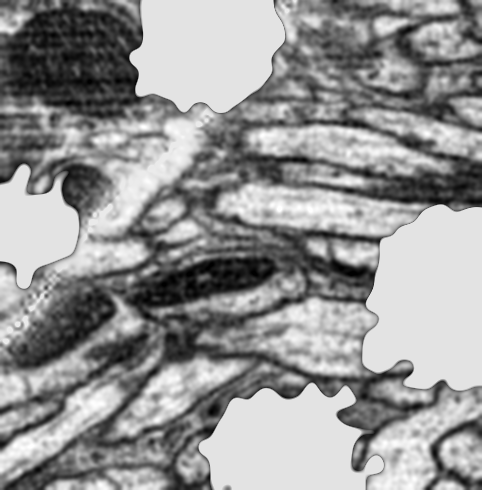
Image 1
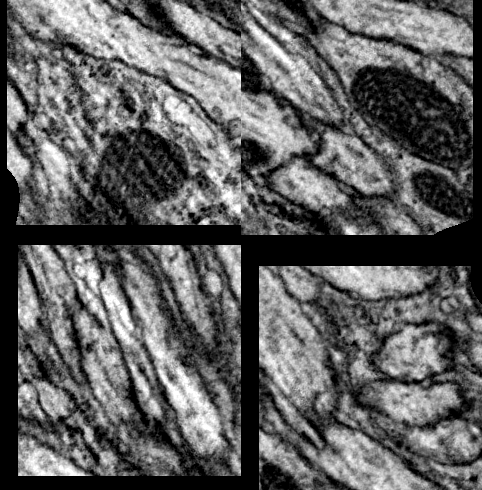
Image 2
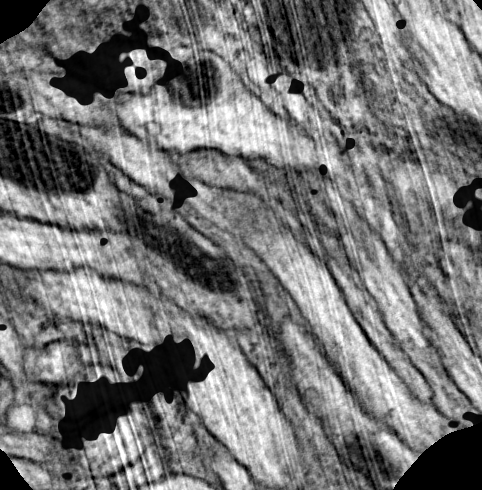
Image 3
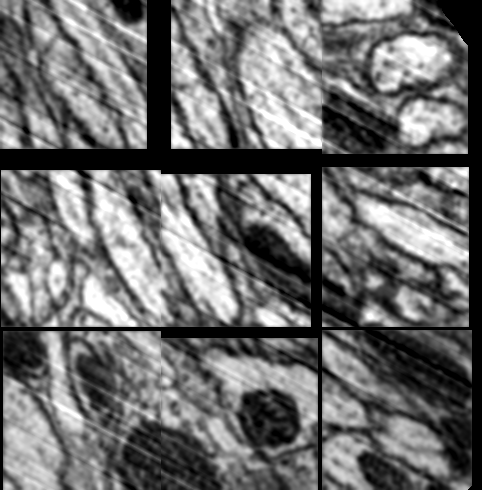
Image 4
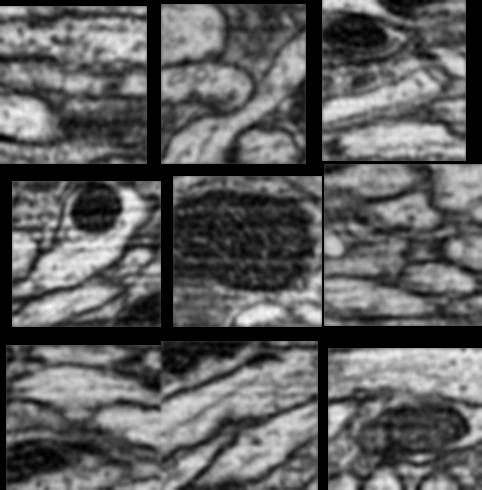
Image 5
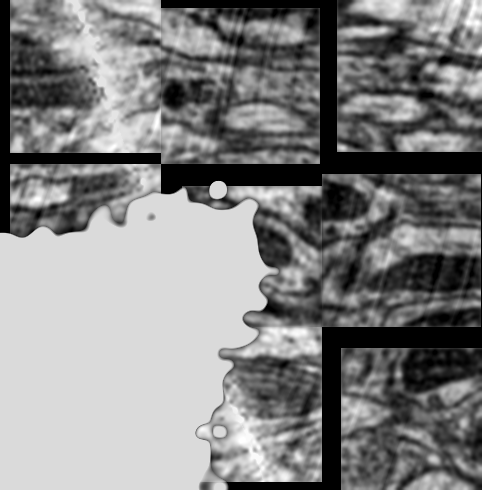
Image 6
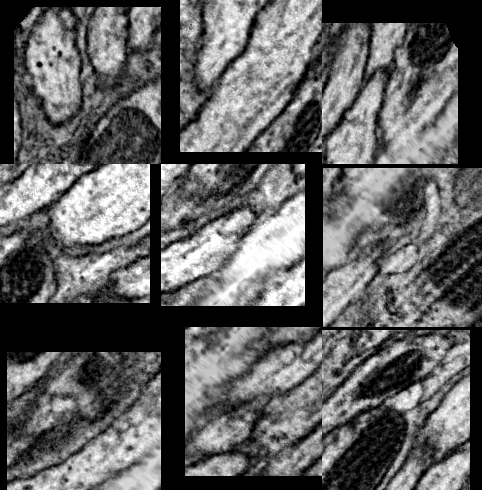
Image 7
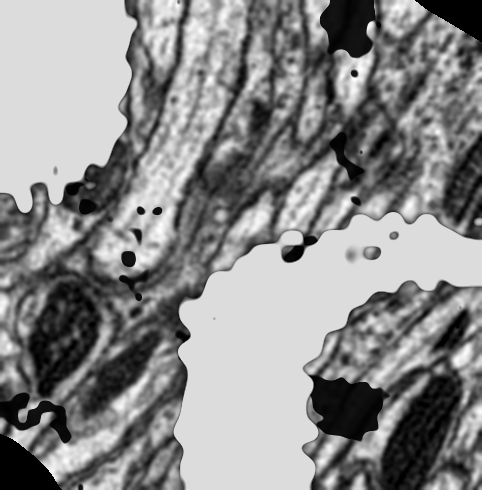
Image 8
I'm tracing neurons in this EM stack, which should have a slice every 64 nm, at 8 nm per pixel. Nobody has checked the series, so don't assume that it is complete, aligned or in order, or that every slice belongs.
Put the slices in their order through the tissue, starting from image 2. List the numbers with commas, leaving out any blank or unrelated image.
2, 3, 1, 4, 5, 7, 8, 6

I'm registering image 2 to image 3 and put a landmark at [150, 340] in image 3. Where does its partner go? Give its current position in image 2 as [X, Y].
[359, 439]

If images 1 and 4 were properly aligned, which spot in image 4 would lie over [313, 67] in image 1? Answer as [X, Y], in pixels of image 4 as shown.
[65, 290]

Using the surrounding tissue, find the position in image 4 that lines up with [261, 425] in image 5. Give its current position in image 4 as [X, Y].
[452, 273]

